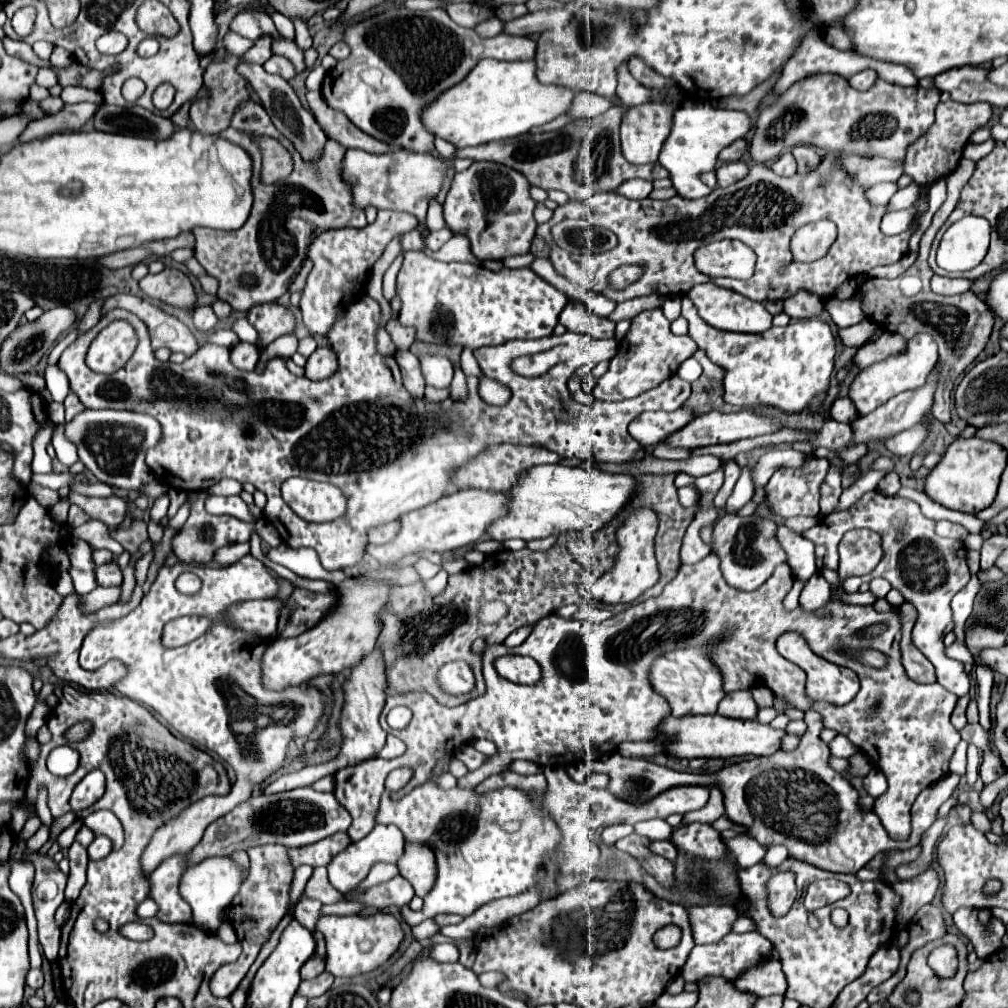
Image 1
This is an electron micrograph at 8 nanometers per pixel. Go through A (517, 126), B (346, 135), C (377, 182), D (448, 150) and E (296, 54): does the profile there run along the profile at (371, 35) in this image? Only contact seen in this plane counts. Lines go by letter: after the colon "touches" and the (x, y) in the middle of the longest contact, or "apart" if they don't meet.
A: touches (459, 82)
B: touches (354, 124)
C: touches (416, 152)
D: touches (434, 146)
E: apart

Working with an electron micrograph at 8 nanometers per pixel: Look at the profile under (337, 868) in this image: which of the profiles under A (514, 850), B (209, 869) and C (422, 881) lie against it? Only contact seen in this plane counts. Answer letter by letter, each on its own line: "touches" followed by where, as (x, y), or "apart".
A: touches (396, 826)
B: apart
C: touches (402, 853)

